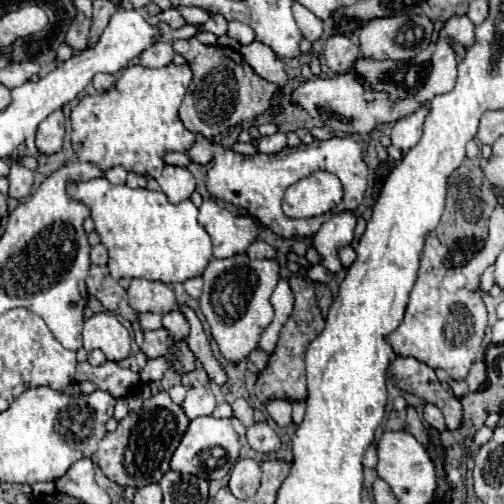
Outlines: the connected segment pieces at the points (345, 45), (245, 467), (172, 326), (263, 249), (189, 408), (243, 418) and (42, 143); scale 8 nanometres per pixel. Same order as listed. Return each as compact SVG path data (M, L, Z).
M334 34L326 40L324 46L324 60L328 68L336 74L344 74L346 70L352 68L354 60L358 58L360 48L344 34Z
M250 458L238 460L230 472L228 488L236 498L242 498L242 500L250 498L260 488L260 476L262 476L262 470L256 460L250 460Z
M172 310L172 312L164 314L162 324L164 324L164 328L170 332L170 340L172 340L172 342L186 340L186 336L190 334L188 320L182 316L182 312L180 312L180 310Z
M258 240L258 242L254 242L254 244L250 246L248 254L250 254L252 258L274 258L274 256L276 256L276 248L270 246L270 244L266 244L264 240Z
M206 386L188 388L188 396L182 404L182 410L186 412L186 416L190 420L194 420L198 416L210 416L214 412L214 408L216 408L216 398L210 388L206 388Z
M238 398L232 402L232 410L234 410L234 418L238 418L246 428L254 424L254 412L250 408L250 404L244 398Z
M58 110L58 112L52 112L38 126L36 148L42 154L56 154L62 150L62 142L64 142L64 114L62 110Z

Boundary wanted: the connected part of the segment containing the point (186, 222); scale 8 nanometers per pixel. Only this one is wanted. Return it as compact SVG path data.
M106 178L70 184L68 194L90 208L96 232L110 254L110 274L116 280L144 278L164 284L186 282L200 276L212 258L210 236L198 224L198 208L190 200L170 204L164 192L146 188L132 190L126 184L114 186Z

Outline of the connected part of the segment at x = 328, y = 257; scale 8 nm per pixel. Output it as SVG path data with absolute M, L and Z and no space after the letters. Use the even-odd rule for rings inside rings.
M350 210L338 212L328 222L324 222L318 234L314 236L314 248L322 254L322 264L332 274L342 270L342 264L338 260L338 250L352 242L356 220L358 220L356 214Z

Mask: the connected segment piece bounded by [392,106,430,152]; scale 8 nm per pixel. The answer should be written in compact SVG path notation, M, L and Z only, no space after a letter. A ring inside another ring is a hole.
M422 106L422 108L418 108L418 112L412 112L410 116L404 116L402 120L398 120L392 128L392 144L396 148L400 148L402 152L416 146L422 136L422 128L424 128L424 120L426 120L428 112L430 112L430 108Z

